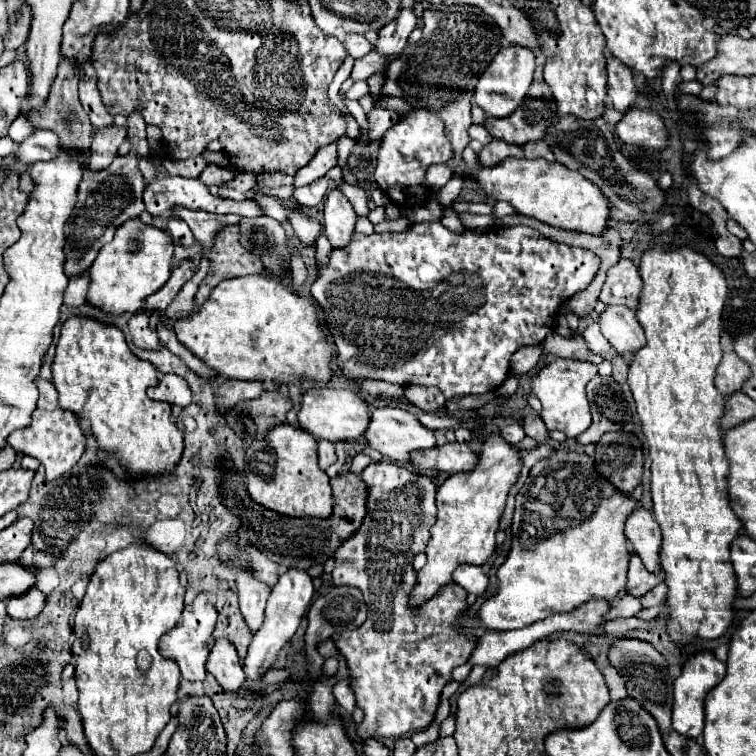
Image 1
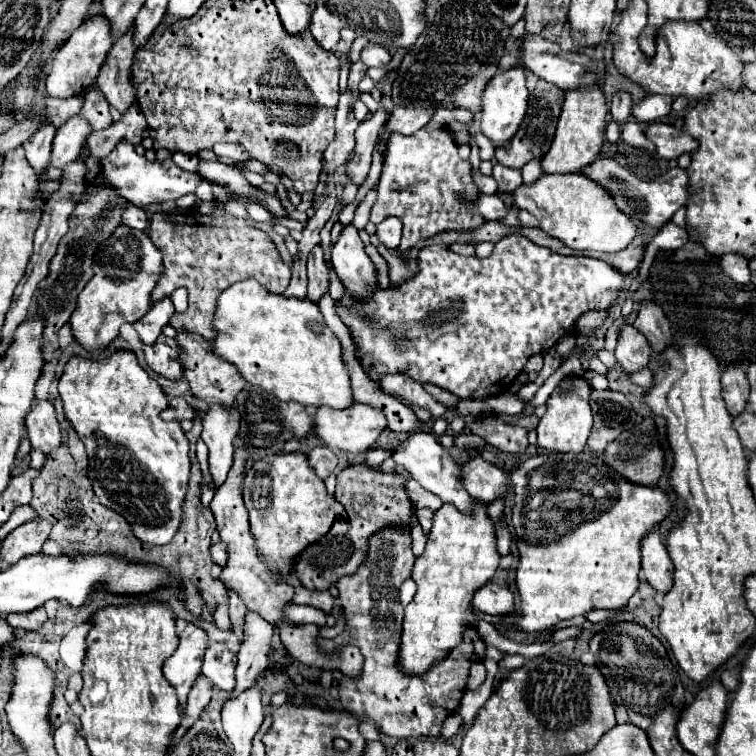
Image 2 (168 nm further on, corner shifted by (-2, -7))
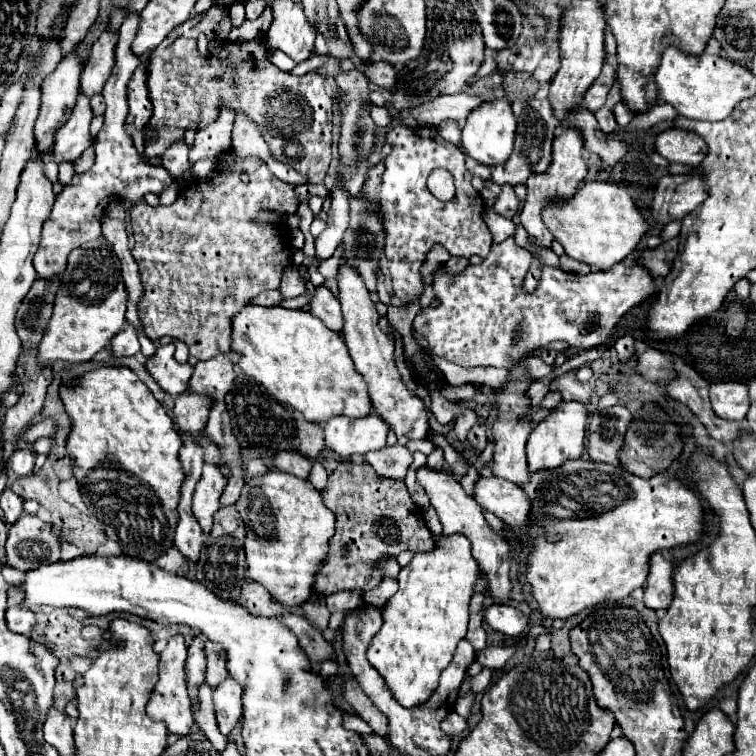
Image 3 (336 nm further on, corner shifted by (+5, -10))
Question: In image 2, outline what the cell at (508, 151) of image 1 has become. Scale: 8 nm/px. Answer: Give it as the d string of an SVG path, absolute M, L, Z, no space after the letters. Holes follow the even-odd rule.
M501 163L493 165L493 177L499 183L499 191L503 191L503 193L513 193L513 189L517 185L521 185L521 171L505 167Z

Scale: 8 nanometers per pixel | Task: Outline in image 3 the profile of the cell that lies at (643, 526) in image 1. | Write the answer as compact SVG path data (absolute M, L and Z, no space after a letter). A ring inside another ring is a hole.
M652 554L650 558L650 574L644 590L644 604L652 610L666 610L674 598L672 584L674 564L666 560L662 554Z

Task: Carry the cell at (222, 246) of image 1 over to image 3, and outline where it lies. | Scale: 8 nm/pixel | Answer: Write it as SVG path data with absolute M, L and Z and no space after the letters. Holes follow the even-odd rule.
M232 146L228 148L228 152L236 162L234 168L230 168L226 160L218 160L206 178L190 180L186 186L182 186L178 200L172 206L162 208L138 202L130 208L130 224L136 242L132 248L132 256L140 266L144 282L140 318L146 336L150 340L160 340L162 336L178 338L188 344L190 356L198 360L210 360L218 354L230 352L232 318L242 310L248 298L254 298L270 288L278 290L284 270L292 264L292 244L288 244L288 234L282 220L276 220L274 224L256 222L256 216L262 208L266 208L266 204L262 206L262 202L274 202L274 212L278 212L280 216L294 214L300 206L300 200L294 194L294 186L278 180L260 158L242 160L232 152ZM242 172L250 176L250 184L244 184L238 178Z

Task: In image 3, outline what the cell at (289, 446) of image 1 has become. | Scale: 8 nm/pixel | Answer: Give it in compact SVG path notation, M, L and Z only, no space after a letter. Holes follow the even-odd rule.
M270 470L244 484L242 496L238 500L238 512L246 524L244 550L248 578L262 584L270 592L270 596L282 606L302 606L312 594L314 576L318 574L318 568L328 554L328 540L334 536L334 514L330 514L330 510L324 506L320 492L308 480L280 470Z

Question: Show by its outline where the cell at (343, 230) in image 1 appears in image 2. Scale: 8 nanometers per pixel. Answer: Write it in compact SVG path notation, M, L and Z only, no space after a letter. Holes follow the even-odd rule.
M345 225L339 241L331 249L333 267L341 283L359 299L367 297L375 289L375 265L363 249L359 231L353 225Z

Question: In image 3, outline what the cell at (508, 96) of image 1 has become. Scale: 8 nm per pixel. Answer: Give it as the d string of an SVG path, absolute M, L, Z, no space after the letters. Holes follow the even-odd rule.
M506 98L488 100L482 106L478 106L478 110L470 112L470 118L462 130L462 148L478 164L494 168L510 158L514 148L514 134L516 134L516 118L512 114L510 102Z

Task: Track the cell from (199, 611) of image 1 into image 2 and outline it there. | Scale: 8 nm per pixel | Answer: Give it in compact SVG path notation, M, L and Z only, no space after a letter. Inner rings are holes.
M187 623L179 633L177 651L163 663L163 675L173 683L179 703L185 705L191 687L201 675L203 653L207 649L207 631L195 623Z

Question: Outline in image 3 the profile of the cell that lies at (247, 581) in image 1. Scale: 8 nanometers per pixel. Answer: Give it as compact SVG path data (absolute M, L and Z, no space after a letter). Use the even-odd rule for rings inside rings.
M226 678L216 690L214 690L214 704L216 704L216 718L218 728L224 736L228 736L238 720L242 718L242 686L234 682L232 678Z

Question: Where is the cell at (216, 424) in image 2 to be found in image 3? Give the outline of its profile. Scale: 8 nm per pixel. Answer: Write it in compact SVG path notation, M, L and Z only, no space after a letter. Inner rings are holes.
M204 464L202 478L196 484L192 498L192 514L198 520L202 532L208 536L214 522L214 512L220 508L220 496L226 486L226 480L218 466Z

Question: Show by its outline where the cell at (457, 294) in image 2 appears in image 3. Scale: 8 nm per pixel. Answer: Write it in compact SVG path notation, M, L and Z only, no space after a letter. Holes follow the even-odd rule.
M512 238L504 240L502 244L492 246L492 252L488 258L478 266L468 266L460 276L450 278L444 268L438 270L434 280L434 292L440 300L438 308L426 308L414 318L414 330L426 334L430 342L430 350L458 366L472 368L472 366L496 366L506 368L510 362L516 362L522 358L522 354L528 354L536 348L546 348L554 342L568 342L572 348L594 348L606 342L616 322L634 306L640 306L644 300L652 298L656 294L656 284L652 274L644 266L628 266L620 262L608 272L594 270L586 276L582 274L570 274L560 268L546 266L542 272L542 282L534 294L522 294L522 280L526 276L526 270L530 268L530 258L534 258L528 250L520 248ZM596 318L596 326L588 328L590 322ZM520 328L520 340L514 342L514 330Z

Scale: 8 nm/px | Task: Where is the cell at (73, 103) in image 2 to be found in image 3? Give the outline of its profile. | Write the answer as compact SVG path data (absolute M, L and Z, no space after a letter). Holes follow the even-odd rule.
M106 30L98 38L98 42L92 46L90 58L88 58L88 62L82 70L82 78L80 78L80 90L84 94L88 94L90 98L102 90L102 86L106 84L106 80L112 74L116 40L118 40L118 36L112 34L110 30Z

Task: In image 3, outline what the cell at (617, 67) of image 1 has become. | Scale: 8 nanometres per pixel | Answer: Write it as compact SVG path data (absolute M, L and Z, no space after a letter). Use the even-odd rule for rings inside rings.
M600 108L598 112L594 112L594 116L596 116L596 120L598 120L598 124L600 124L600 130L602 130L604 134L612 134L612 132L618 130L618 124L616 124L616 120L614 120L612 110Z

